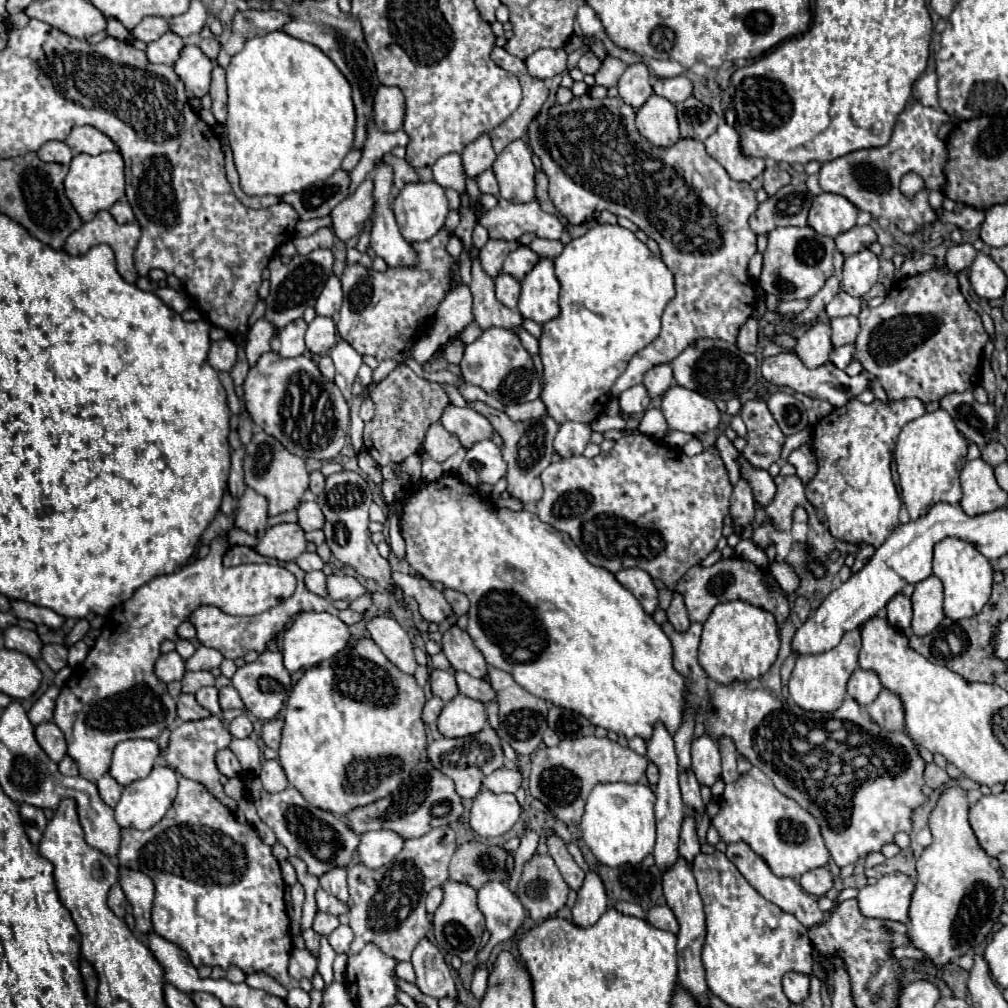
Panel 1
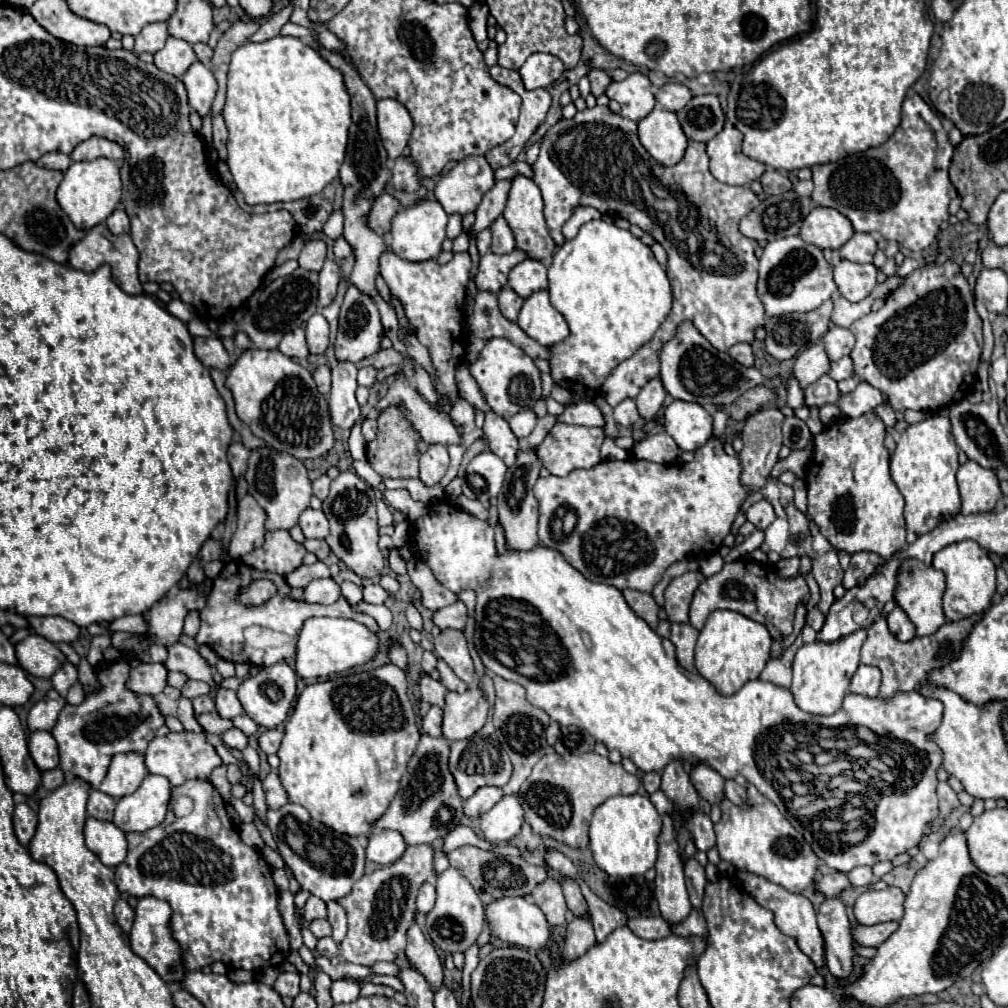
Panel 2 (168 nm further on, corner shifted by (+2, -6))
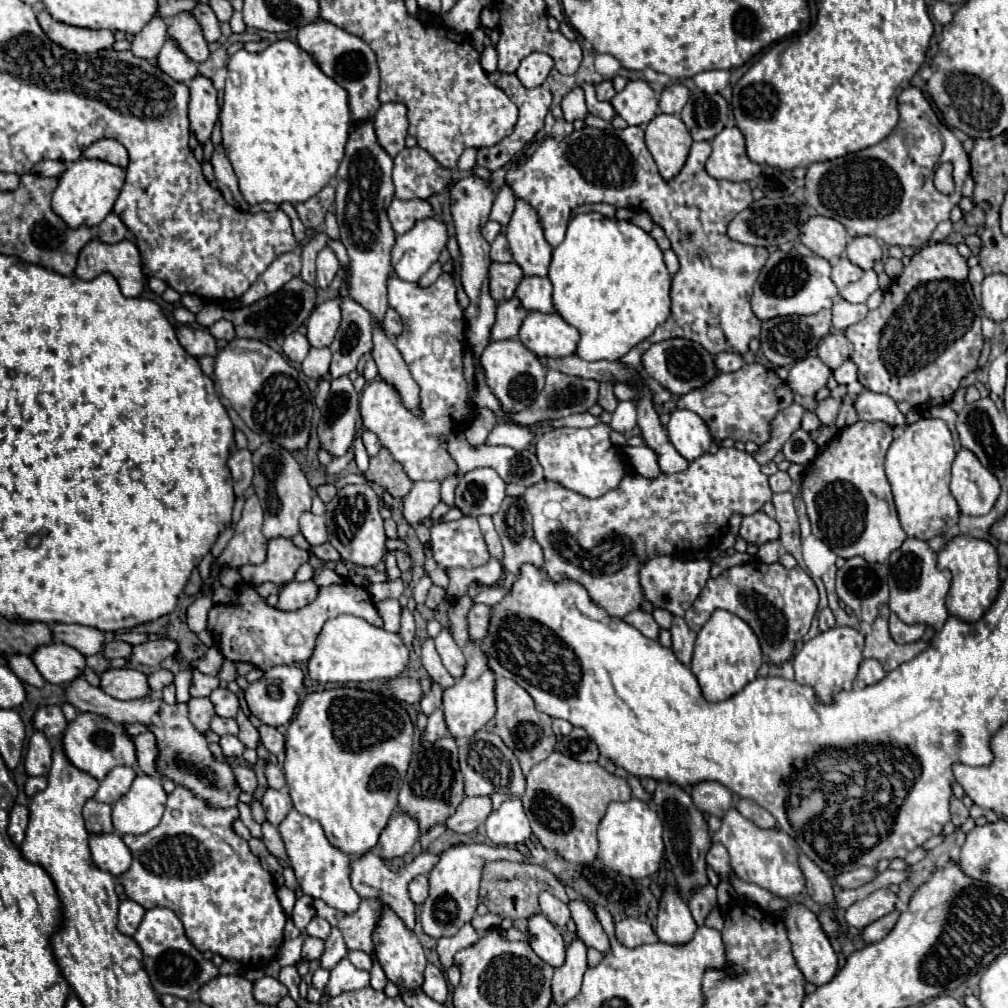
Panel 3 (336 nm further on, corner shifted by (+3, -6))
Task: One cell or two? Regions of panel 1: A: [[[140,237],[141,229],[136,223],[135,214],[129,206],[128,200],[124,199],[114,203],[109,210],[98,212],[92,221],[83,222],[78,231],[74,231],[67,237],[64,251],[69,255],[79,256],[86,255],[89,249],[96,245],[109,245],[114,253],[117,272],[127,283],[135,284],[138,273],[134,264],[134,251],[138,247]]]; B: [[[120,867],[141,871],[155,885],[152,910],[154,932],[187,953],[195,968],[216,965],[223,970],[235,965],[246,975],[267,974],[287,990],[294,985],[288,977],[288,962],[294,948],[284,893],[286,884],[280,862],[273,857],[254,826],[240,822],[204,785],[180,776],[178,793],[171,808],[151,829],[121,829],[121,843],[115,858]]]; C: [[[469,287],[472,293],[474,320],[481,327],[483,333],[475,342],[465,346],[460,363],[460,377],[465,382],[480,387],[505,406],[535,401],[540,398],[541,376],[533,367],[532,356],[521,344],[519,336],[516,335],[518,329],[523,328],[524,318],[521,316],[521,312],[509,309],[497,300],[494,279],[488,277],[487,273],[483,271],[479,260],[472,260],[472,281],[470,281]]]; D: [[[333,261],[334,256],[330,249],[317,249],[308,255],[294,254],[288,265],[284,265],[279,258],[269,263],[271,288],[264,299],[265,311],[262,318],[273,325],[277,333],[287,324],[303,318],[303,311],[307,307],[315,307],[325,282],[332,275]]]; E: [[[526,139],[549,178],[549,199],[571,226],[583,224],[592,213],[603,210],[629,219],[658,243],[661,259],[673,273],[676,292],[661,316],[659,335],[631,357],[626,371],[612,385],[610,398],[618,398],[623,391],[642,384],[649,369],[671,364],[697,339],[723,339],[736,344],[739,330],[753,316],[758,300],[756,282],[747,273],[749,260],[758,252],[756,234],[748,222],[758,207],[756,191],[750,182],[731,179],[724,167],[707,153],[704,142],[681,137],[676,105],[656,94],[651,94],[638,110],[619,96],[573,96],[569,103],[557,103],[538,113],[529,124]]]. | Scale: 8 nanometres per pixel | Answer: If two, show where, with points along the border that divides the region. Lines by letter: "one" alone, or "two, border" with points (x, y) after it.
A: two, border (108, 210), (119, 223), (135, 222)
B: one
C: two, border (483, 330), (491, 326), (499, 326), (509, 328), (515, 332)
D: one
E: two, border (636, 110), (636, 128), (651, 143), (656, 146), (669, 146), (682, 138)

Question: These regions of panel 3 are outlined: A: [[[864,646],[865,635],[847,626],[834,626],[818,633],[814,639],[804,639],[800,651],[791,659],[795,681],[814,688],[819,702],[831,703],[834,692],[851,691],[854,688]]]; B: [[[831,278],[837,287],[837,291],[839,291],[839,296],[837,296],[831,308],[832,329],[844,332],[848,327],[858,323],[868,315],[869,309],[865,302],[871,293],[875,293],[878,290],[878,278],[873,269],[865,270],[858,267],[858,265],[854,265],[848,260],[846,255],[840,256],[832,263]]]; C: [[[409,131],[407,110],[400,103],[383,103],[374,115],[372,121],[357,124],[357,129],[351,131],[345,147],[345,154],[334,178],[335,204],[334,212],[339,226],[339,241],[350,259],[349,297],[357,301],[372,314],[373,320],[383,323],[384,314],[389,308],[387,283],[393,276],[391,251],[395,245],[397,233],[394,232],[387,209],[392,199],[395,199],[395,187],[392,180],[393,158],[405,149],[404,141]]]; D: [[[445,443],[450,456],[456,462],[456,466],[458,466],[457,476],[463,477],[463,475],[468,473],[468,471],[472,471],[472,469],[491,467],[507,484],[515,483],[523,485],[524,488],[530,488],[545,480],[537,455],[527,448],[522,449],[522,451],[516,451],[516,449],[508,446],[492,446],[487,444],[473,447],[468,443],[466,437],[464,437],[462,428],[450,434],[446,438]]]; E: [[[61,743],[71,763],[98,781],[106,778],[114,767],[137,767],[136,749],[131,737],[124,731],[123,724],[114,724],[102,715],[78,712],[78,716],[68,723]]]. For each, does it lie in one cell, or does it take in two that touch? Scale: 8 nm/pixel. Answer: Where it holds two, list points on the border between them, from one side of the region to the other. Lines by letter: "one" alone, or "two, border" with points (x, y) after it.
A: one
B: two, border (839, 296), (850, 302), (864, 303)
C: two, border (372, 121), (377, 142), (392, 158)
D: one
E: one

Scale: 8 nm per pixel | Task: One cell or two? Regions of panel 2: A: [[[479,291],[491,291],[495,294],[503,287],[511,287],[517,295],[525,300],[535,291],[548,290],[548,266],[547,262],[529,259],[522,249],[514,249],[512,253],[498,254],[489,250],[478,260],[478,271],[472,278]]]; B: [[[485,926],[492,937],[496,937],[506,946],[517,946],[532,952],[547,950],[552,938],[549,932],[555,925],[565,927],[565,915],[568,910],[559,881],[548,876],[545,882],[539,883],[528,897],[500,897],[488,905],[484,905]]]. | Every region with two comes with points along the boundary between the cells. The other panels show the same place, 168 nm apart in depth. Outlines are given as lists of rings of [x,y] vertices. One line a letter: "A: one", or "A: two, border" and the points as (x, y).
A: two, border (528, 258), (521, 260), (507, 274), (508, 285)
B: two, border (527, 898), (543, 913), (546, 922), (552, 929)

